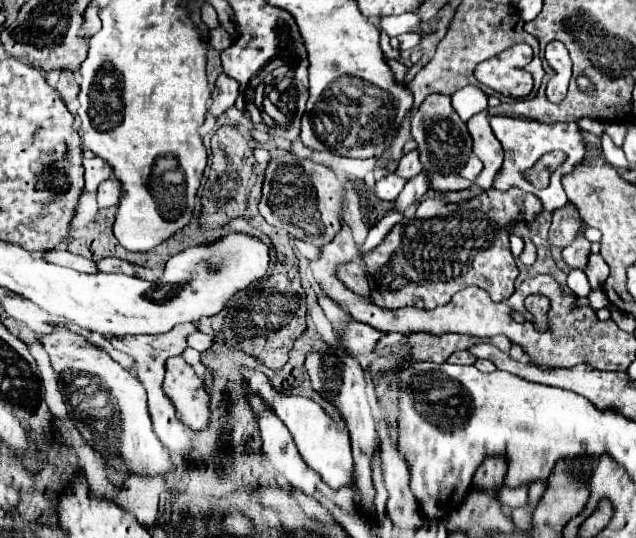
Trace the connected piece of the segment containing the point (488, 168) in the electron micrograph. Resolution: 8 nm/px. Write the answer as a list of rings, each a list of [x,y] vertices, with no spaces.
[[[488,112],[474,114],[468,122],[468,132],[474,140],[474,154],[484,162],[482,174],[476,178],[476,186],[480,190],[488,190],[492,186],[492,180],[496,172],[502,168],[504,162],[504,148],[496,140],[490,122],[488,122]]]

